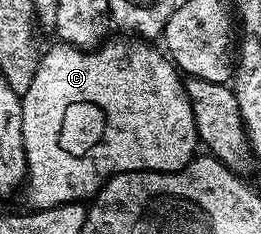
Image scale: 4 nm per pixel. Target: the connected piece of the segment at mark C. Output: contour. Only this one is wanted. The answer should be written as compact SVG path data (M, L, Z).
M141 38L124 39L126 40L107 39L105 43L93 50L73 48L70 44L58 42L55 43L55 48L50 48L47 52L45 49L41 53L36 78L32 78L32 86L28 86L28 90L22 95L27 178L24 193L26 192L27 198L30 199L31 209L58 207L74 201L89 201L110 177L117 176L120 172L179 172L195 159L194 145L196 148L200 141L194 125L194 111L186 97L186 85L179 69L161 51L158 53L153 43Z

